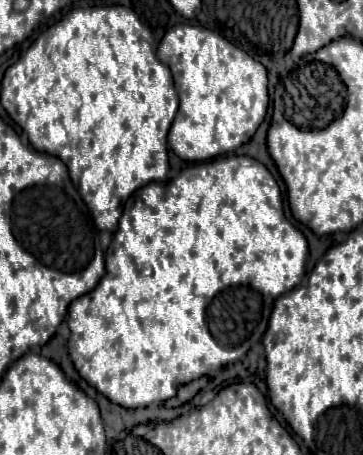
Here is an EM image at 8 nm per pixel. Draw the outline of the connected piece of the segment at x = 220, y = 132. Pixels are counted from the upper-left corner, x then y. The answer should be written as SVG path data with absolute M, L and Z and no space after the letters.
M183 23L165 33L157 47L157 57L169 65L179 93L179 111L167 139L181 159L205 161L225 155L253 137L269 105L267 69L259 61L219 33Z

